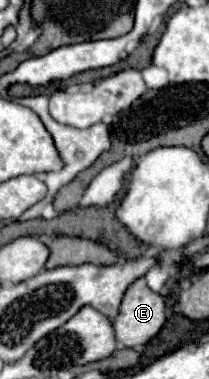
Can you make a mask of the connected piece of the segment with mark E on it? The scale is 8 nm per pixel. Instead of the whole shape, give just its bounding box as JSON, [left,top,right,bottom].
[114,277,166,347]

